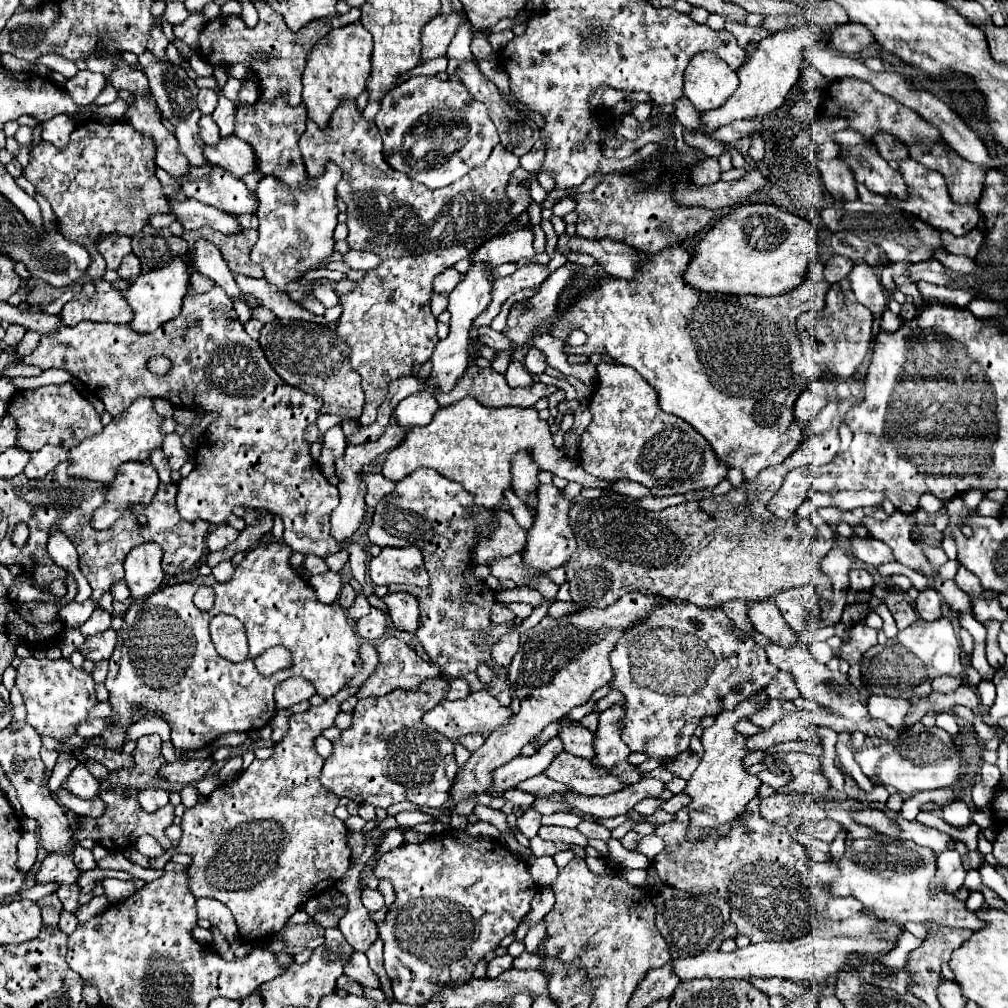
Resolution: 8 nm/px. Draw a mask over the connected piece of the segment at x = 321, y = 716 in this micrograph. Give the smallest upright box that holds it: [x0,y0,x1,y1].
[177,642,379,940]

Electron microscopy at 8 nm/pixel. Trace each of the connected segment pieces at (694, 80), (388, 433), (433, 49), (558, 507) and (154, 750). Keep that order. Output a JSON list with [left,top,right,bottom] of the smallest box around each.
[[683,52,739,112],[331,420,401,540],[421,10,467,62],[523,484,577,572],[101,734,167,788]]

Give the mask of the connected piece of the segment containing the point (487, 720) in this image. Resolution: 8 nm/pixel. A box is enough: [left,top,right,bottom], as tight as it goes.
[423,690,513,740]

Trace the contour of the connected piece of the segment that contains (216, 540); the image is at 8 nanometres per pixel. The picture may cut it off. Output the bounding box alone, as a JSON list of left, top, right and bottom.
[207,524,239,552]

